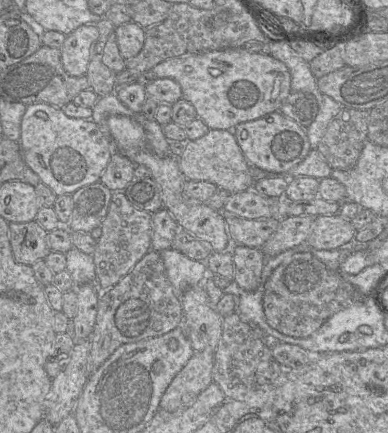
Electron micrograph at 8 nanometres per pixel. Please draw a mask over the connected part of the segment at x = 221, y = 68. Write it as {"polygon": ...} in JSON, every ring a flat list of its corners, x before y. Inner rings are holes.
{"polygon":[[225,48,203,53,169,58,152,69,156,78,171,78,181,87,182,98,190,102,209,129,230,129,235,125,254,120,278,111,281,102,291,92,291,75,287,66,269,54,251,53,241,48]]}

